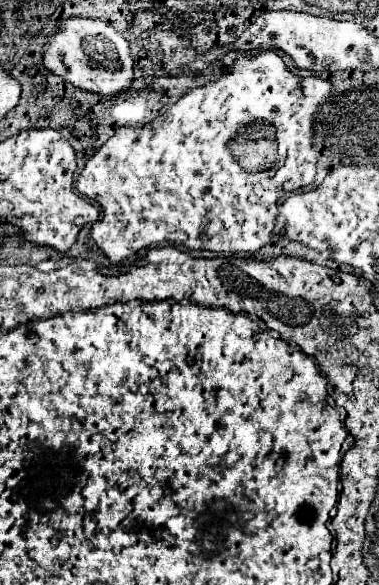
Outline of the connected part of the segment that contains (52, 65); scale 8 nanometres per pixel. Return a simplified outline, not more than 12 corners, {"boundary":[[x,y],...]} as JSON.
{"boundary":[[73,17],[47,39],[43,65],[109,97],[135,81],[127,39]]}

